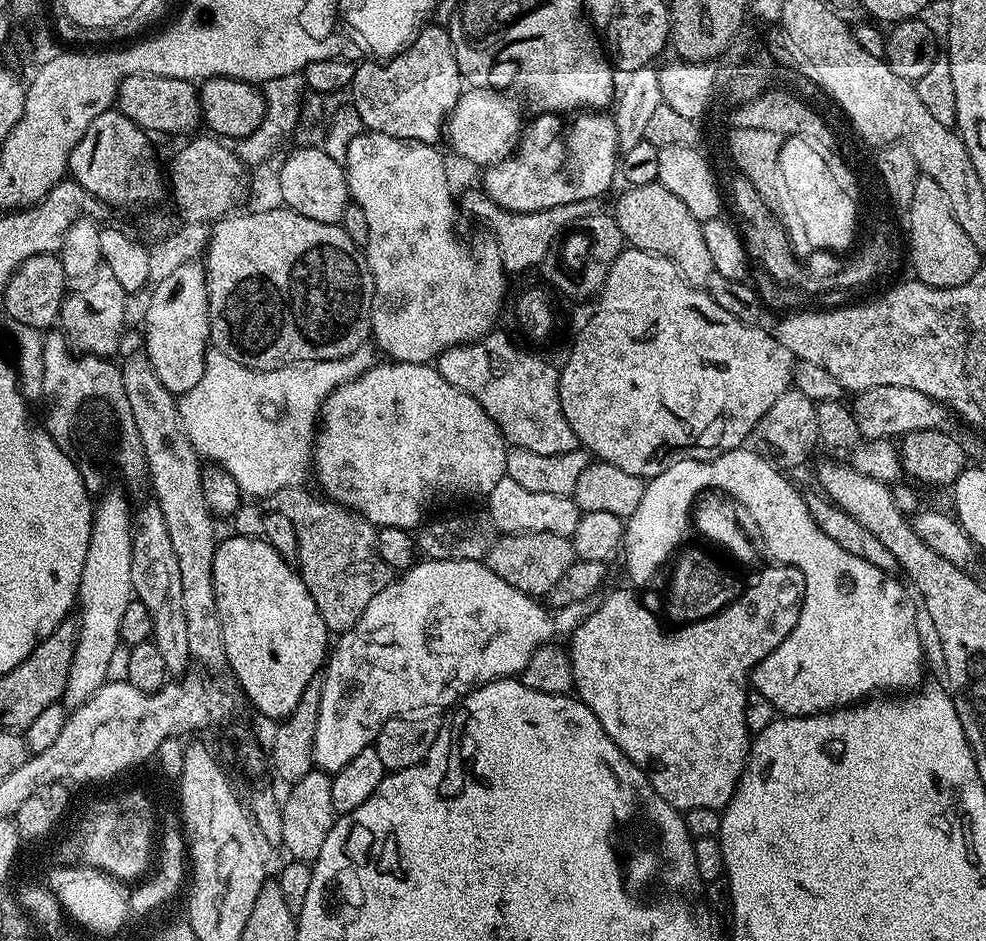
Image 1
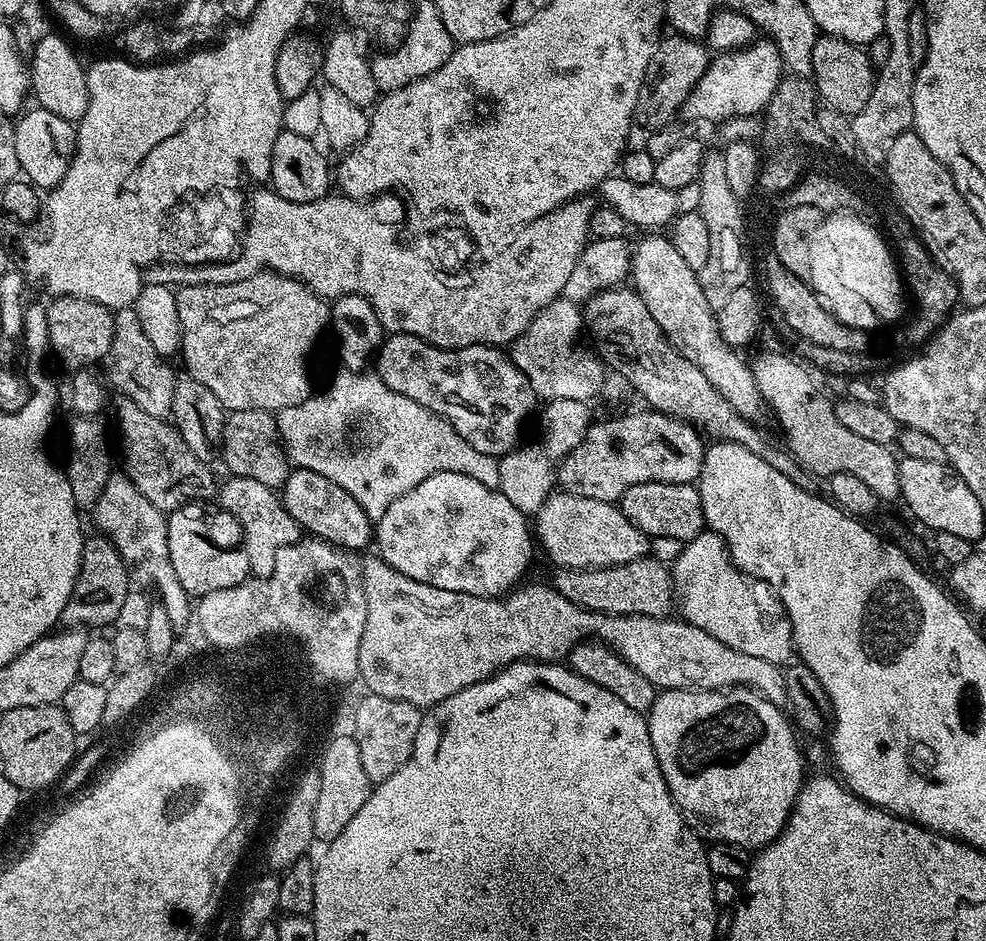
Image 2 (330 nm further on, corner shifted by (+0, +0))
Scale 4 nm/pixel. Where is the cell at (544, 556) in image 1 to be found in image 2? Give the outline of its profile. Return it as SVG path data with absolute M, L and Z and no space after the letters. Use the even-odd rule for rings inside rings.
M645 558L626 562L609 568L562 568L555 573L557 576L550 580L552 587L570 602L588 608L592 612L605 612L611 616L663 616L674 608L674 589L672 586L672 573L669 565L660 560Z

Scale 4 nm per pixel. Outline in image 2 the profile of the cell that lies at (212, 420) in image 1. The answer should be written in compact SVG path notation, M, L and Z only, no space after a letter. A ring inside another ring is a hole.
M340 370L325 392L317 391L306 402L282 409L278 414L278 423L289 461L296 468L314 470L330 478L330 482L338 482L346 494L360 503L373 522L379 522L382 514L386 514L390 502L418 486L418 482L430 478L430 474L466 474L470 478L478 478L482 486L494 489L500 486L500 462L497 457L474 450L474 446L462 439L441 416L426 410L426 406L418 406L418 402L406 398L406 394L390 390L390 386L386 386L386 382L382 382L382 378L372 370Z

